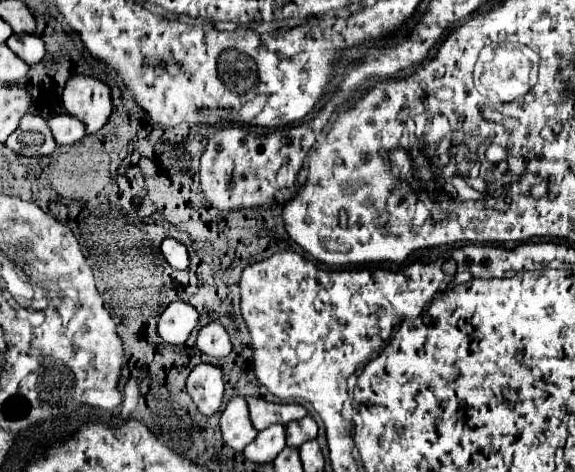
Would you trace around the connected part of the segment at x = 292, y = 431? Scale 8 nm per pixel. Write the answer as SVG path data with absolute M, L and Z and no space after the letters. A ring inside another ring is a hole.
M311 416L287 424L287 446L299 448L303 442L313 440L315 436L317 436L317 422Z

